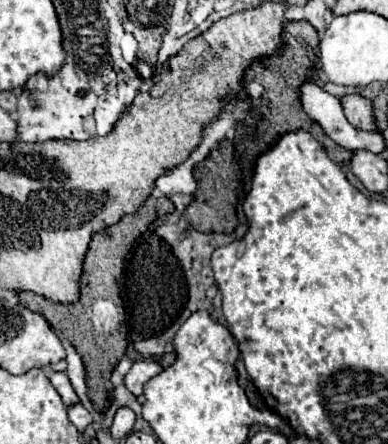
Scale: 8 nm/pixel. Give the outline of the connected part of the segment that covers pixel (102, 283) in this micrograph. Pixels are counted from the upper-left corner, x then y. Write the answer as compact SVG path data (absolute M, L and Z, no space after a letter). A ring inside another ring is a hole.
M154 195L140 207L138 215L128 215L120 223L108 227L102 233L96 233L92 237L86 261L84 261L84 273L82 273L82 285L80 285L80 301L72 303L72 307L52 303L32 291L22 291L20 293L20 303L28 307L34 313L40 313L46 317L46 321L58 329L70 335L70 343L78 347L76 351L80 353L84 367L86 367L86 383L88 383L88 397L92 403L110 403L110 395L114 391L114 385L110 379L114 367L118 361L124 357L126 347L128 347L128 337L126 333L118 327L122 327L124 321L124 303L120 295L120 277L122 277L122 267L128 251L132 249L134 241L148 231L148 227L162 215L168 215L168 207L162 205L160 199ZM70 321L70 323L68 323ZM76 323L76 325L74 325ZM84 345L84 347L82 347Z

